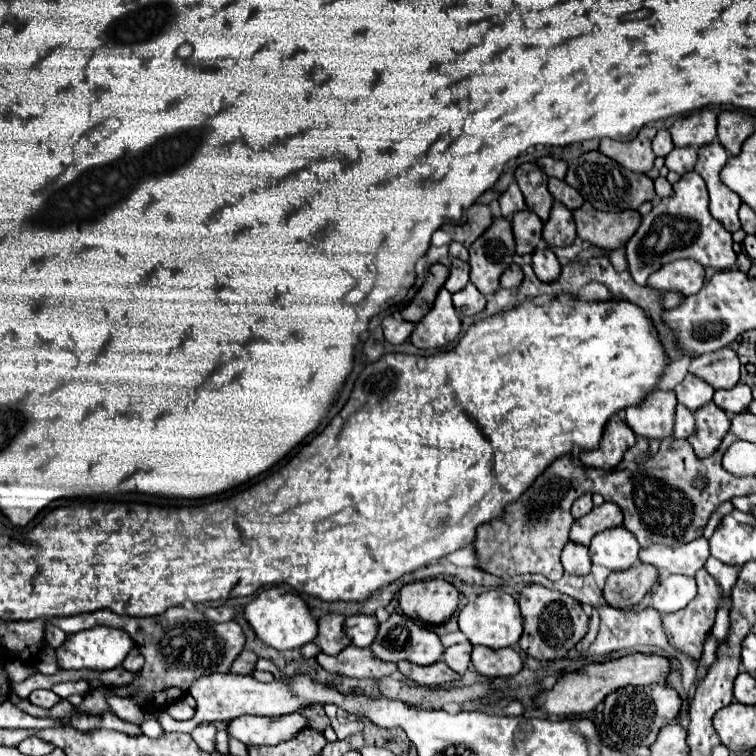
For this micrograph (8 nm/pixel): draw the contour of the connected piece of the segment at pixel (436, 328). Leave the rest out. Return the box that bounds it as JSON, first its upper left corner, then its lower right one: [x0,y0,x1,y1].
[411,288,461,348]

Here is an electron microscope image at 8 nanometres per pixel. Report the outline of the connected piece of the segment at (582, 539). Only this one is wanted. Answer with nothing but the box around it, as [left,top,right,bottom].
[569,502,623,546]

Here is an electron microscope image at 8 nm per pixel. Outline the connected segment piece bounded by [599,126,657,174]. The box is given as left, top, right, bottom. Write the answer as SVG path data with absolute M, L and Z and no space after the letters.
M645 126L641 128L641 132L627 142L621 140L613 140L613 138L603 138L599 150L617 160L621 166L633 170L633 172L649 172L653 168L653 160L655 154L651 150L651 140L657 134L657 128L653 126Z

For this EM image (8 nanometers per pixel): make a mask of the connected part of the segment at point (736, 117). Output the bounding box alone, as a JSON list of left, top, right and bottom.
[717,110,755,156]

